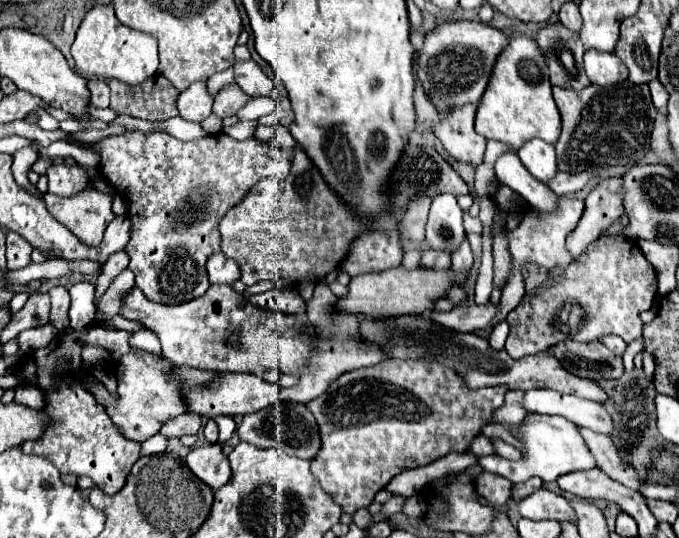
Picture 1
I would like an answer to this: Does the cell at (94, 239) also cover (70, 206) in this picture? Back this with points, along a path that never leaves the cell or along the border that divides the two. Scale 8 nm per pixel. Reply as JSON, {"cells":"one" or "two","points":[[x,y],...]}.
{"cells":"one","points":[[88,230]]}

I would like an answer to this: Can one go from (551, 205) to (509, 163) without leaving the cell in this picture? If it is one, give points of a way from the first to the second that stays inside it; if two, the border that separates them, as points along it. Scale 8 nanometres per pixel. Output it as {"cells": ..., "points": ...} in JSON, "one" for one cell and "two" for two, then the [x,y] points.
{"cells":"one","points":[[533,196]]}

